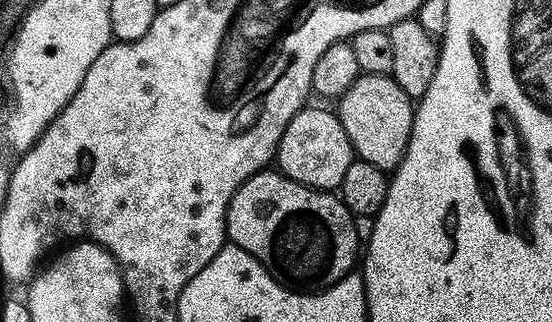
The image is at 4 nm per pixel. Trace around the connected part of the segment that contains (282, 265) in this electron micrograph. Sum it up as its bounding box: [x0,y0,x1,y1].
[225,168,359,292]

